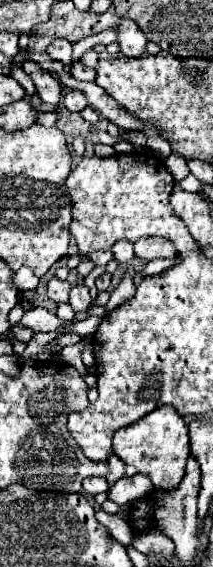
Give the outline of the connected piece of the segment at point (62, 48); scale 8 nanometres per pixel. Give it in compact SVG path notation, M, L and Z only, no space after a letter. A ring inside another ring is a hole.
M53 40L51 46L47 48L47 54L57 60L57 62L63 62L65 66L69 66L73 60L71 60L71 44L67 40Z

